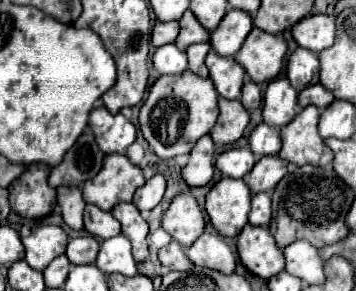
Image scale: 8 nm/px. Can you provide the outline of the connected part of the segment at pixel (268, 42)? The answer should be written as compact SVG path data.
M254 28L248 38L244 40L240 52L236 54L236 60L244 66L246 74L262 84L278 78L284 58L286 58L288 44L282 34L268 34L260 28Z

